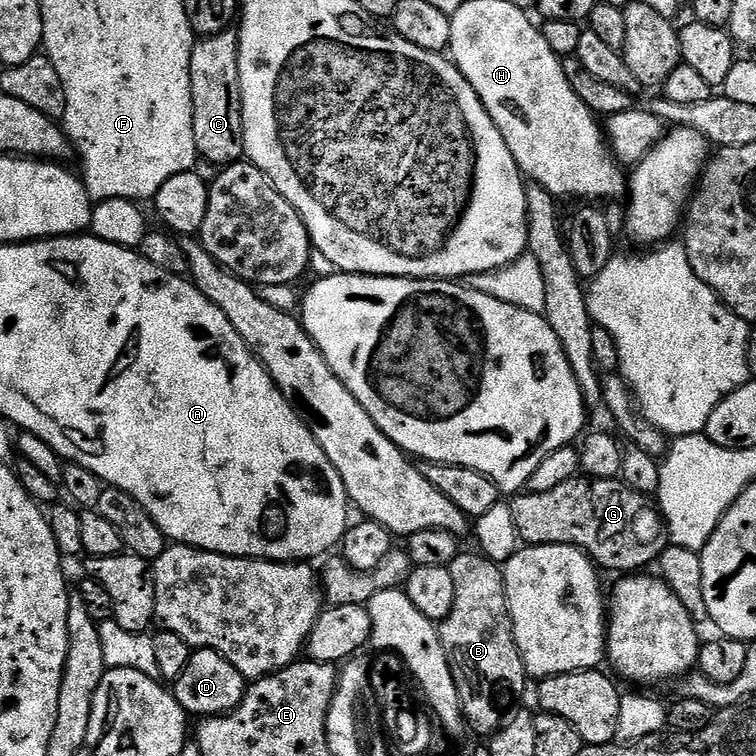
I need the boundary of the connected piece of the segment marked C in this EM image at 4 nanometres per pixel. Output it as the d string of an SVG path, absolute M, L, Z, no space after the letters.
M235 31L205 36L193 43L190 90L197 157L215 166L237 163L244 156L244 107L240 101L240 37Z

